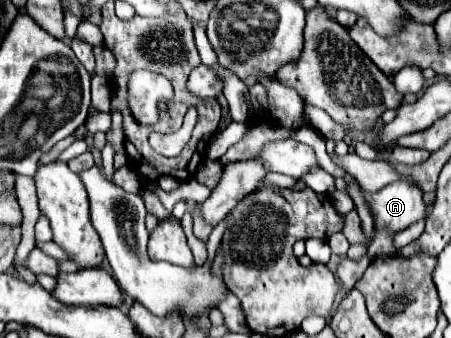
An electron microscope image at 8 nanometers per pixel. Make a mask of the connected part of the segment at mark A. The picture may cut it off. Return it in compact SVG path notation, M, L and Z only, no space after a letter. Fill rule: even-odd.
M357 181L355 182L363 199L365 199L365 203L369 205L369 211L371 211L371 217L373 217L373 227L375 227L375 233L373 233L369 245L367 245L367 257L369 259L395 257L397 249L391 243L393 235L407 229L415 221L427 217L427 207L423 203L423 191L419 187L413 187L413 185L405 183L405 181L395 181L395 183L389 183L387 187L383 187L381 191L377 191L377 193L367 193L359 186Z

